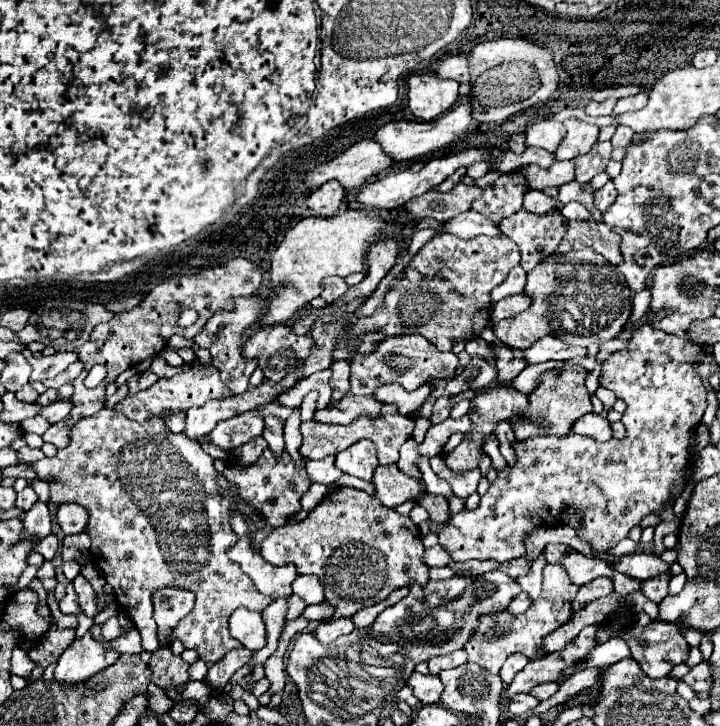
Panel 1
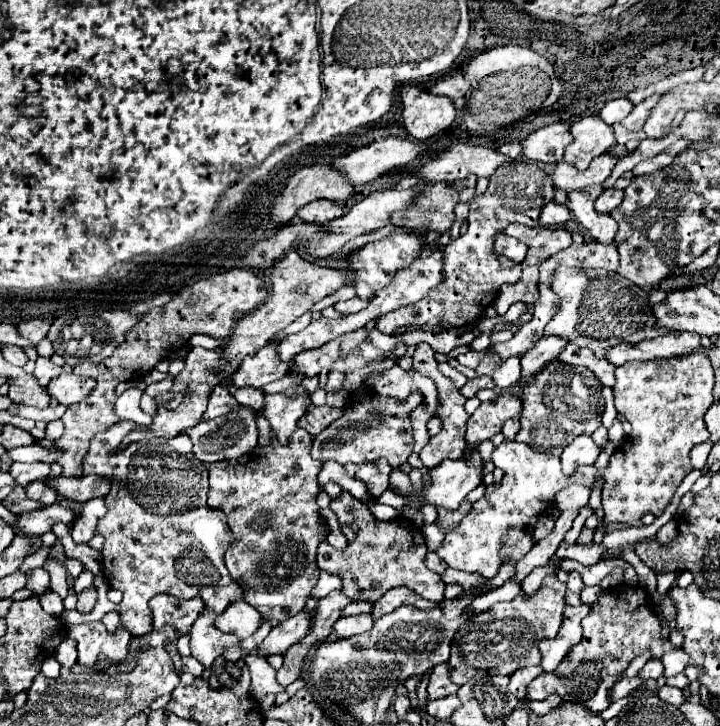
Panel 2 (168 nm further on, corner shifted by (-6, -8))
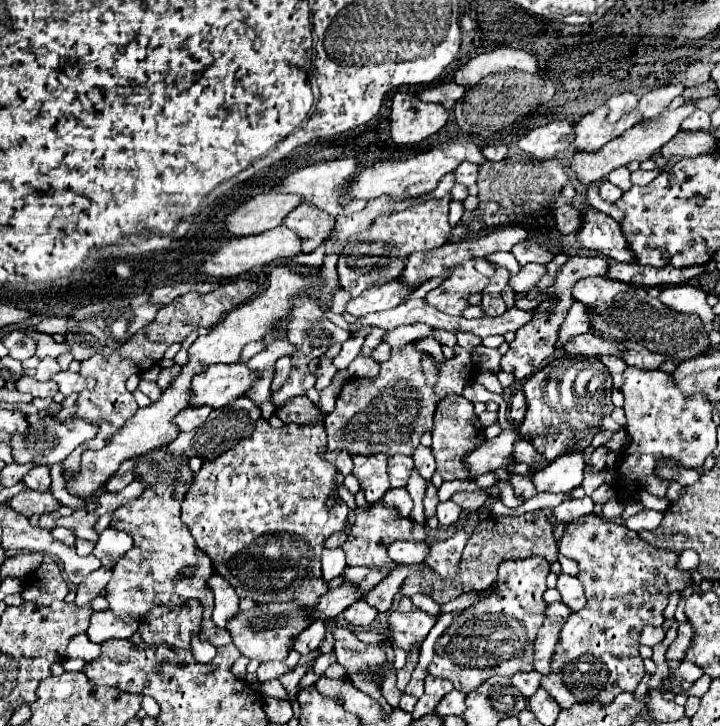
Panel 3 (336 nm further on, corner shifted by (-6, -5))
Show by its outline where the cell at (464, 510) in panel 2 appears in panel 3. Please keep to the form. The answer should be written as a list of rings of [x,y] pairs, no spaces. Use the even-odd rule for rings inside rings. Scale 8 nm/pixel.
[[[464,490],[464,492],[456,492],[456,494],[452,496],[452,500],[454,500],[456,504],[460,504],[466,514],[470,514],[470,512],[478,510],[478,508],[488,500],[488,492],[486,492],[486,490],[476,490],[476,492],[466,492],[466,490]]]

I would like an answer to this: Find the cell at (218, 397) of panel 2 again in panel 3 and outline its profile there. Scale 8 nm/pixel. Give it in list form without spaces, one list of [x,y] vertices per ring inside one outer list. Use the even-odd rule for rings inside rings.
[[[186,408],[186,410],[178,412],[178,416],[174,416],[172,422],[178,426],[180,432],[186,432],[186,430],[198,428],[208,418],[210,412],[212,412],[212,408]]]

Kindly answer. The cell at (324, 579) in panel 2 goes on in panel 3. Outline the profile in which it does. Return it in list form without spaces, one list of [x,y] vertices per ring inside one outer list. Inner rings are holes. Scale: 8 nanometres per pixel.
[[[340,548],[322,550],[322,574],[324,574],[326,582],[336,578],[344,568],[346,568],[346,560],[344,560],[344,552]]]

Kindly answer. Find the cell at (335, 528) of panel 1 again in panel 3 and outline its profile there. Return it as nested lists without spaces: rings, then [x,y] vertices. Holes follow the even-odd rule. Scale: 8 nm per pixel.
[[[382,499],[374,502],[368,510],[364,508],[356,508],[356,518],[354,524],[350,528],[344,528],[340,532],[334,532],[328,540],[326,540],[326,548],[342,548],[346,552],[346,562],[348,566],[386,566],[392,568],[394,562],[388,558],[386,548],[390,542],[396,540],[414,540],[414,542],[424,542],[426,540],[426,532],[424,526],[418,526],[414,520],[404,518],[398,514],[398,510],[394,506],[384,504]]]

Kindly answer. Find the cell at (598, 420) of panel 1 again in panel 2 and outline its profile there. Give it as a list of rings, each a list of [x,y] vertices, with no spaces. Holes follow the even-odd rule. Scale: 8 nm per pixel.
[[[578,435],[560,455],[562,469],[570,473],[578,465],[584,465],[584,463],[592,465],[598,459],[598,455],[600,455],[600,447],[594,443],[594,439],[590,435]]]

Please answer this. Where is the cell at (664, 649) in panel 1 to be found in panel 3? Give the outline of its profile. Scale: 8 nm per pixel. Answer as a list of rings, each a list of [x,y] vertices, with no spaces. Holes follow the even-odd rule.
[[[594,514],[568,522],[560,540],[560,554],[578,562],[578,580],[584,586],[588,604],[582,608],[582,612],[572,614],[564,624],[550,660],[550,674],[542,678],[542,688],[560,704],[560,708],[572,708],[574,704],[584,704],[590,700],[610,702],[622,692],[634,692],[645,675],[643,659],[639,655],[640,632],[648,624],[660,626],[664,622],[668,596],[694,584],[690,572],[678,570],[678,552],[656,550],[620,522],[604,520]]]

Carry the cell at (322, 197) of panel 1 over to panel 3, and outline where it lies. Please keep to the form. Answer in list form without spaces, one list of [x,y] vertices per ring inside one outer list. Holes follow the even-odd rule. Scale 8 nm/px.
[[[300,204],[284,218],[284,226],[302,240],[302,254],[316,250],[334,230],[334,222],[334,216],[318,212],[318,208],[308,208],[306,204]]]

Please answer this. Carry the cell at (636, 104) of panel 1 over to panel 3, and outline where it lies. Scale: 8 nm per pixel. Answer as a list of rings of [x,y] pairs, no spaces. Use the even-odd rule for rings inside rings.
[[[668,84],[668,86],[662,86],[662,88],[656,88],[648,94],[644,94],[644,98],[640,98],[636,110],[642,112],[644,118],[654,118],[658,116],[676,96],[680,96],[684,90],[682,84]]]

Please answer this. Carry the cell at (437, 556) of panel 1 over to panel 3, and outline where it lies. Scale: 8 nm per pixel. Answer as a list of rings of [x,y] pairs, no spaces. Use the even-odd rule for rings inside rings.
[[[392,542],[388,556],[396,564],[422,564],[428,556],[428,544],[424,542]]]

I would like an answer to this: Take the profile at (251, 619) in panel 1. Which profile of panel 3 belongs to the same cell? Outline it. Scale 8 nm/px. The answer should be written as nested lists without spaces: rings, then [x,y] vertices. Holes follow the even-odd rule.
[[[212,574],[206,584],[214,592],[214,598],[216,598],[214,622],[216,622],[216,626],[224,628],[226,620],[230,620],[230,616],[234,616],[234,612],[238,612],[238,600],[240,598],[236,596],[232,584],[218,574]]]

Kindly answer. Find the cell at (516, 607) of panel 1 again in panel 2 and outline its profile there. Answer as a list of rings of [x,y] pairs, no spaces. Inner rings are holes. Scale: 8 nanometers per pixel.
[[[550,565],[536,567],[536,569],[522,581],[522,591],[526,593],[526,597],[536,595],[536,591],[538,591],[538,587],[542,585],[544,577],[546,577],[546,575],[552,575],[552,573],[556,573],[556,571],[554,571],[554,567],[550,567]]]

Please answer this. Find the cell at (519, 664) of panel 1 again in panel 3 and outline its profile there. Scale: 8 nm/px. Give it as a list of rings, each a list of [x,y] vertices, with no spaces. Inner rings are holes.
[[[534,670],[532,672],[518,672],[512,676],[512,684],[528,698],[540,688],[540,678],[542,678],[542,674],[534,672]]]

